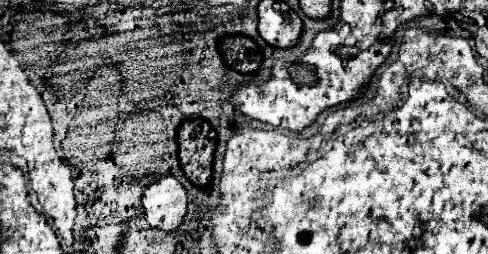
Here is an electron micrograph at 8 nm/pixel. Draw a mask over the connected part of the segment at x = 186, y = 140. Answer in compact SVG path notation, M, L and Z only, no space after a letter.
M203 119L185 121L177 133L179 161L195 187L205 189L213 179L213 155L217 145L215 129Z

